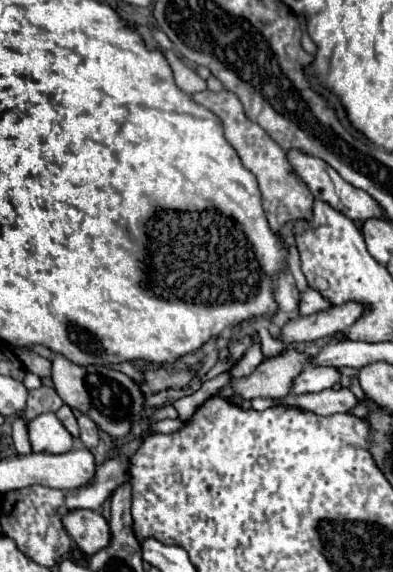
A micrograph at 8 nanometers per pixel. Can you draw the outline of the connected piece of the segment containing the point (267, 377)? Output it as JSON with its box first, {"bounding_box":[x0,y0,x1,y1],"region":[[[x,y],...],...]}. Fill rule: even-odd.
{"bounding_box":[216,351,310,401],"region":[[[286,351],[274,359],[268,359],[256,367],[254,373],[242,379],[232,379],[226,387],[222,387],[216,395],[222,399],[232,399],[238,395],[244,401],[264,397],[264,399],[280,399],[286,397],[292,389],[292,379],[310,363],[304,353]]]}

